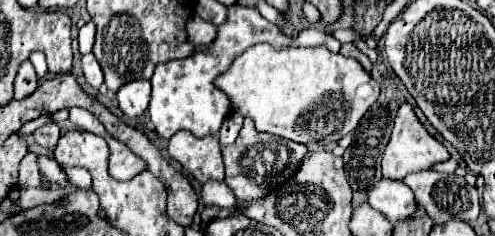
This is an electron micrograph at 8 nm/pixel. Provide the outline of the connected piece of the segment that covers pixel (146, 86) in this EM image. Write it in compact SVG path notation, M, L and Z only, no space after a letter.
M130 81L116 91L118 107L128 117L138 117L150 103L150 81Z

